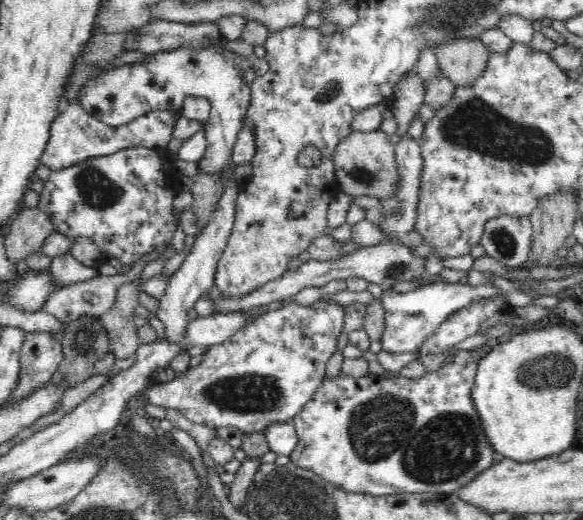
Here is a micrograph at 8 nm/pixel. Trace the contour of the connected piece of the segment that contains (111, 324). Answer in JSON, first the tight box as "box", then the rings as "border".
{"box":[98,278,143,359],"border":[[[140,278],[129,281],[120,287],[112,309],[98,317],[108,330],[111,339],[109,348],[112,355],[118,359],[134,357],[136,349],[141,344],[136,336],[136,324],[133,322],[134,311],[140,305],[140,291],[143,291],[138,283],[140,283]]]}

